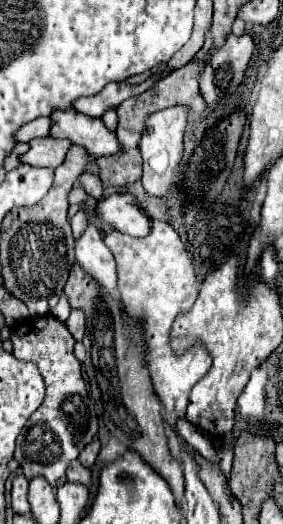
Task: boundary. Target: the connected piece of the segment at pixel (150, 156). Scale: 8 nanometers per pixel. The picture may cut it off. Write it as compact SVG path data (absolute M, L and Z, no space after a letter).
M174 105L170 109L162 109L146 117L146 125L140 141L140 153L144 159L142 185L154 197L168 195L168 189L174 183L176 169L182 163L182 137L184 137L186 121L188 121L188 111L184 105Z

